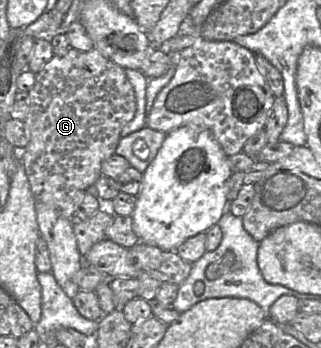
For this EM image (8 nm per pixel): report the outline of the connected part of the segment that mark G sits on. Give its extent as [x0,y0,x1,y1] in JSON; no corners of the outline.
[17,48,136,219]

